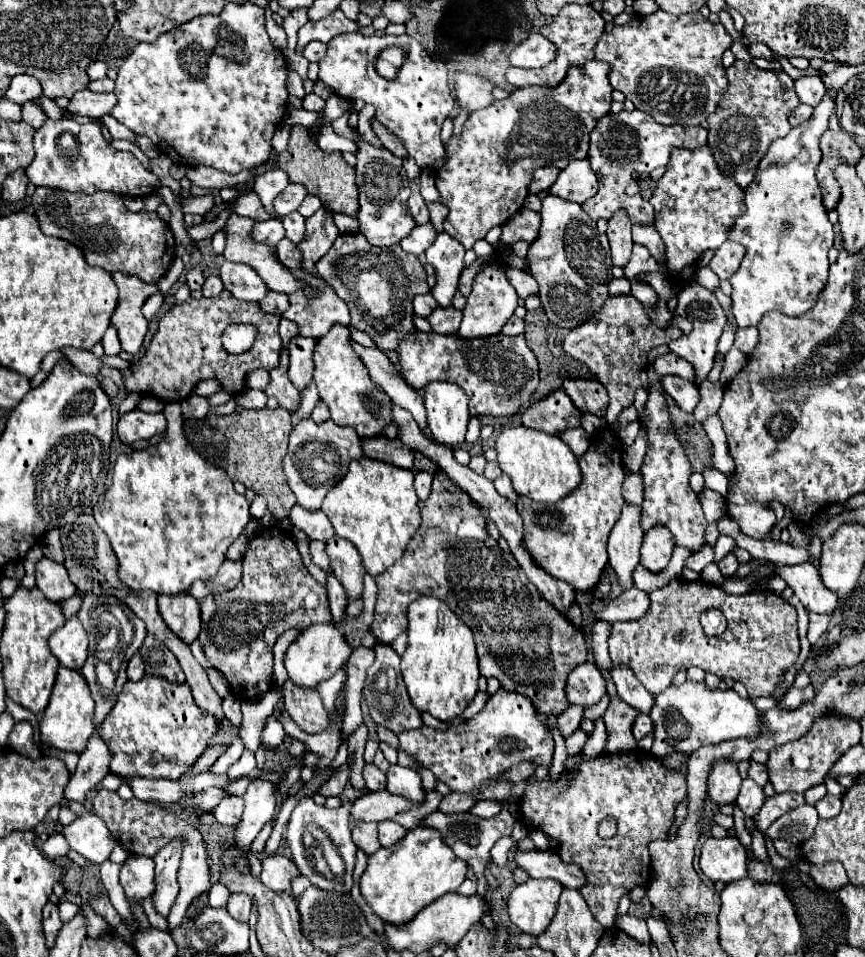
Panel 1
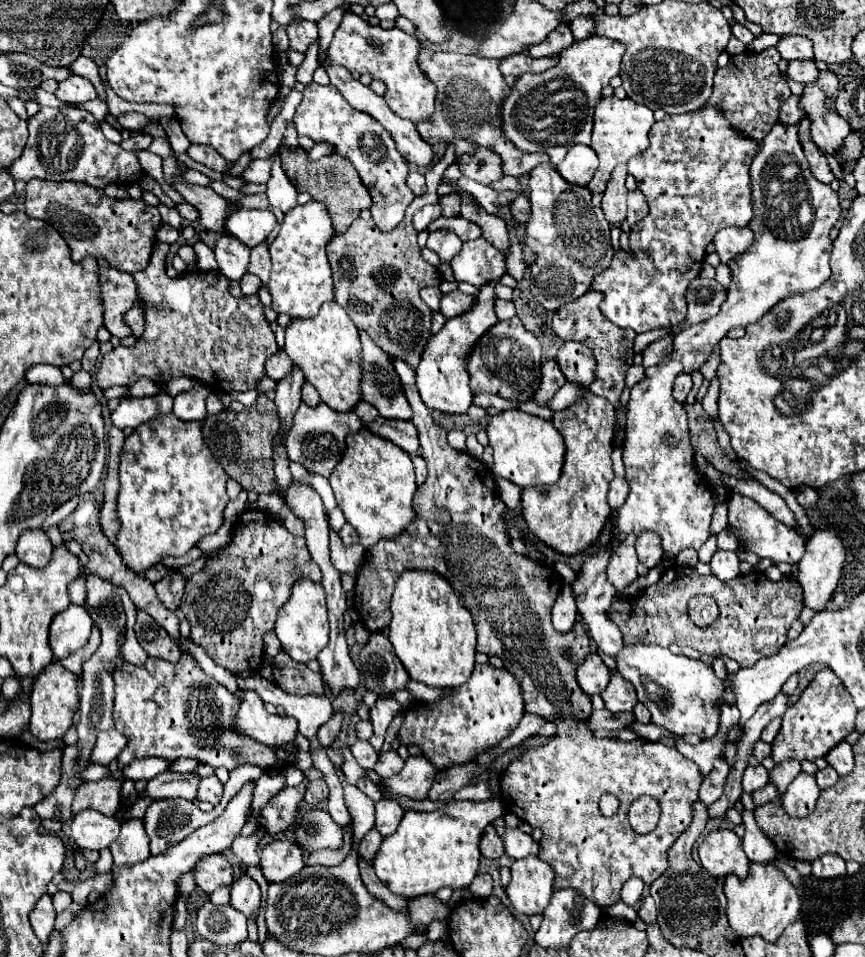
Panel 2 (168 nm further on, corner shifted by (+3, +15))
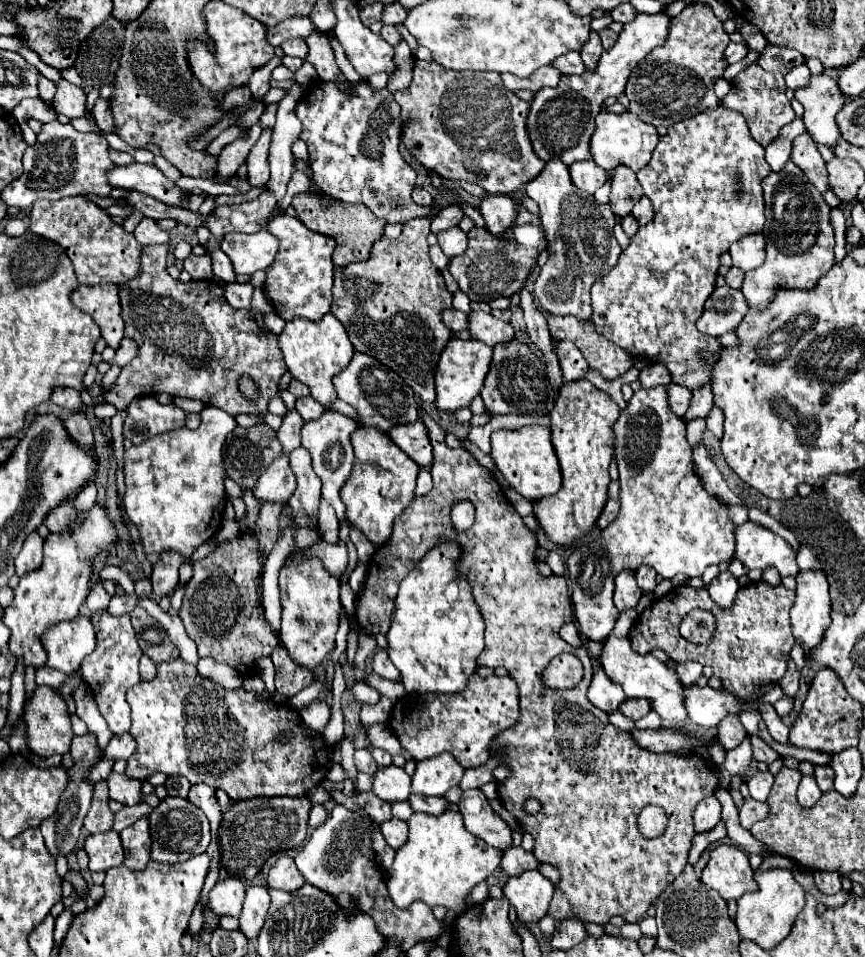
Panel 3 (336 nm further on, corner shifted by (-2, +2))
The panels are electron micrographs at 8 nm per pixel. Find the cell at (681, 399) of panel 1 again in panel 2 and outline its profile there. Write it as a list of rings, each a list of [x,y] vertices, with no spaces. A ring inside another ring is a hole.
[[[684,374],[684,376],[678,376],[676,378],[676,382],[674,382],[674,390],[672,390],[672,396],[682,404],[684,400],[686,400],[686,396],[688,396],[688,392],[690,392],[690,388],[692,388],[692,378],[690,378],[690,374]]]

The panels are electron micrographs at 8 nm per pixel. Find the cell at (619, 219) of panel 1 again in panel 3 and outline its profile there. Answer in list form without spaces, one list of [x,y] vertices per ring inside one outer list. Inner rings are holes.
[[[617,167],[613,171],[613,189],[611,189],[611,209],[617,217],[625,217],[631,213],[633,205],[641,197],[641,185],[635,173],[629,167]]]

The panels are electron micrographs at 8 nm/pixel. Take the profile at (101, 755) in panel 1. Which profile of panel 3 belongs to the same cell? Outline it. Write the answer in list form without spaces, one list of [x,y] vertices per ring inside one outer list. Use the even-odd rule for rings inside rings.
[[[123,733],[123,735],[113,735],[109,745],[105,747],[105,757],[109,759],[127,759],[135,753],[135,741],[129,733]]]

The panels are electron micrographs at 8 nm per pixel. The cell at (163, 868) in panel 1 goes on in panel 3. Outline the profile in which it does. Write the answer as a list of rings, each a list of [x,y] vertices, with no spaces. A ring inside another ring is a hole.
[[[165,797],[149,815],[149,829],[151,829],[151,859],[159,863],[181,863],[187,861],[191,855],[205,853],[209,845],[209,821],[201,809],[197,809],[191,801],[181,797]]]

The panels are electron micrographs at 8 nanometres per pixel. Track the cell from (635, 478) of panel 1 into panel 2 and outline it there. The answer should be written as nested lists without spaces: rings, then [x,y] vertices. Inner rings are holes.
[[[614,478],[608,490],[608,504],[612,510],[618,510],[628,496],[628,482],[624,478]]]

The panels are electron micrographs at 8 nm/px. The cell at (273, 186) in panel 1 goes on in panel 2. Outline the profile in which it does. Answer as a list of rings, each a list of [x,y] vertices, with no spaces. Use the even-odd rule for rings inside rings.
[[[270,158],[250,160],[248,168],[242,172],[242,178],[254,184],[266,184],[270,180],[270,166],[272,166]]]

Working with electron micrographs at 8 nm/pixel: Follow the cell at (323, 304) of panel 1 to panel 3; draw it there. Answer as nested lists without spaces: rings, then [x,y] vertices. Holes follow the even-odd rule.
[[[291,215],[273,217],[267,223],[267,229],[279,237],[279,251],[265,281],[265,291],[273,301],[275,313],[285,321],[291,321],[293,317],[321,321],[321,317],[331,311],[333,301],[333,237],[313,233],[297,217]]]

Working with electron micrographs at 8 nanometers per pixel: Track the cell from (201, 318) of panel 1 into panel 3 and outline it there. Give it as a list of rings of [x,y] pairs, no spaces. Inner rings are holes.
[[[147,245],[141,255],[139,277],[119,287],[125,337],[137,341],[139,355],[121,369],[115,385],[105,393],[105,401],[125,409],[135,397],[167,393],[199,399],[207,407],[215,405],[233,417],[239,413],[265,413],[287,369],[277,337],[271,333],[261,337],[251,313],[233,309],[215,281],[175,281],[167,273],[167,251],[167,245]],[[245,375],[257,383],[259,393],[255,399],[237,393],[237,383]]]

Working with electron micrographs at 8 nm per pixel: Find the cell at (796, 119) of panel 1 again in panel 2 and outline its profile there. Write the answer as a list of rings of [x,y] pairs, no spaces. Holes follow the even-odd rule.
[[[790,96],[790,98],[784,102],[784,106],[780,108],[780,122],[782,122],[784,126],[798,124],[798,122],[804,118],[804,114],[800,112],[798,100],[800,100],[800,96]]]

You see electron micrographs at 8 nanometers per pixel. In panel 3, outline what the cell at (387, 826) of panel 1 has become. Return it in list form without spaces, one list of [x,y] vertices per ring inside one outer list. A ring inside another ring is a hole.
[[[391,817],[389,821],[381,823],[381,831],[383,831],[383,837],[385,837],[385,841],[389,843],[389,847],[399,849],[399,847],[405,843],[407,833],[409,833],[407,827],[409,827],[409,825],[407,825],[405,821],[397,819],[397,817]]]

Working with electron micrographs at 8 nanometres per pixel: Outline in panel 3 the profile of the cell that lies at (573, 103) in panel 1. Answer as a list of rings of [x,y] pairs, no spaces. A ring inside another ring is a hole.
[[[661,11],[655,15],[637,15],[631,23],[623,27],[619,33],[617,43],[603,51],[601,59],[597,61],[595,71],[585,71],[581,75],[561,75],[557,87],[545,87],[535,93],[531,101],[531,109],[527,115],[527,129],[533,151],[543,161],[551,161],[557,157],[565,165],[571,161],[593,159],[589,153],[589,141],[593,135],[595,115],[601,113],[603,103],[607,97],[617,97],[625,91],[625,83],[633,67],[657,45],[661,45],[667,37],[669,17]]]

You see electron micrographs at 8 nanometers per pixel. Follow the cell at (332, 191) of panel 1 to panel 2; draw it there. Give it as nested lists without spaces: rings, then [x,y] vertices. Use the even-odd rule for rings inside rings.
[[[282,148],[282,166],[288,176],[288,180],[296,186],[298,192],[308,192],[312,200],[322,202],[332,216],[334,230],[338,234],[346,232],[348,226],[360,216],[362,210],[370,210],[372,200],[368,196],[368,190],[364,188],[360,176],[356,176],[356,170],[348,160],[336,160],[336,156],[324,156],[322,162],[310,162],[306,152],[302,148],[296,148],[294,152],[288,152]]]

